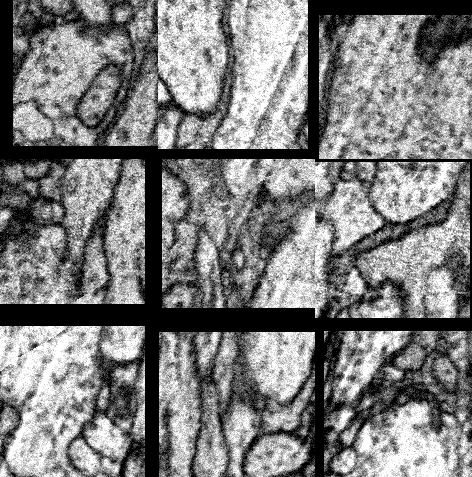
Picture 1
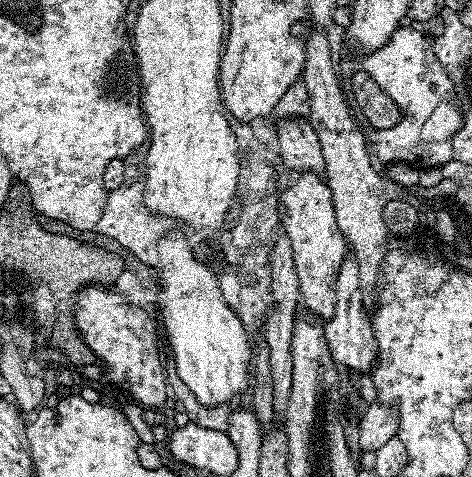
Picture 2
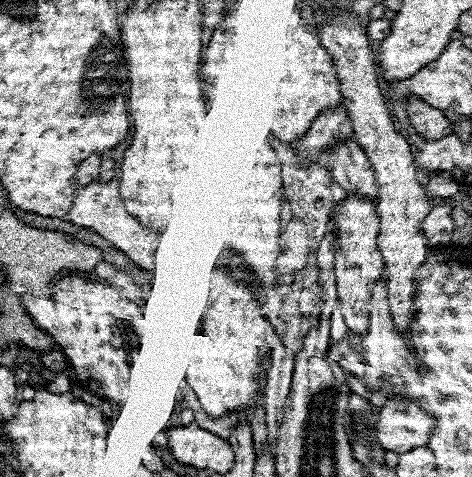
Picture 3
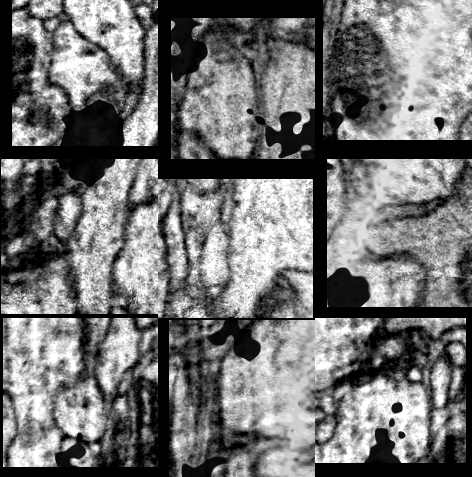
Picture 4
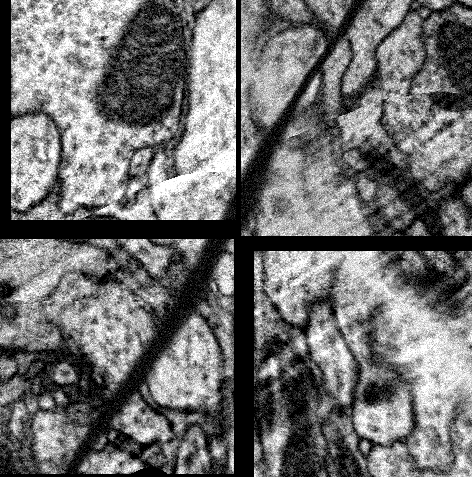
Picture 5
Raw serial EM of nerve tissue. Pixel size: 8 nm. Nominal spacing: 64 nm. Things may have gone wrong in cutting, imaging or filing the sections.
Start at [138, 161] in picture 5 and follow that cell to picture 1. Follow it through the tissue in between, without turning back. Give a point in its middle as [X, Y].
[367, 166]

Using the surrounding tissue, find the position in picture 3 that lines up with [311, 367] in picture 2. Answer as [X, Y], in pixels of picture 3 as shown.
[313, 369]

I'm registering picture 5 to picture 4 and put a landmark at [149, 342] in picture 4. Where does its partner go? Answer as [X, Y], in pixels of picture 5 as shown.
[291, 333]

